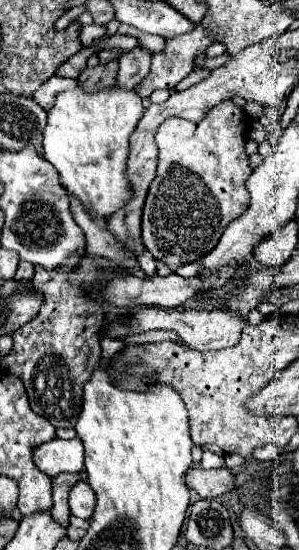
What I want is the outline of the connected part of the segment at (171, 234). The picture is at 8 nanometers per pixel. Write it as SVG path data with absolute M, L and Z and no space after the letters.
M231 99L221 101L213 107L207 117L199 123L191 123L181 117L169 117L163 121L155 133L155 143L159 151L157 175L149 185L145 209L143 209L143 243L147 251L153 253L155 259L161 259L171 269L203 259L223 235L225 227L247 211L249 193L245 189L245 181L251 175L249 157L243 149L247 141L247 117L241 107L237 107Z

